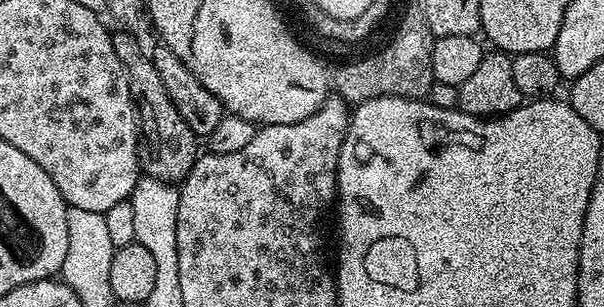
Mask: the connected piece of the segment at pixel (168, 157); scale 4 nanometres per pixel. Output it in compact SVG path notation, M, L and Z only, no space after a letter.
M119 29L111 36L113 49L121 65L125 65L125 77L129 77L131 94L137 97L137 114L139 117L139 166L144 176L160 179L166 183L178 184L193 169L195 160L201 154L200 140L189 129L189 125L177 113L173 101L161 85L161 73L154 58L142 50L130 34Z

